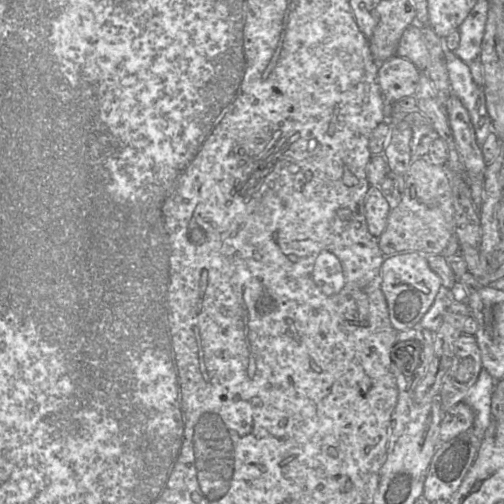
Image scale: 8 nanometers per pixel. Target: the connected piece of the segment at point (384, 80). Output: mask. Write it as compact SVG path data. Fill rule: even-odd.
M394 55L379 64L378 83L389 108L401 98L413 96L420 77L419 69L408 59Z

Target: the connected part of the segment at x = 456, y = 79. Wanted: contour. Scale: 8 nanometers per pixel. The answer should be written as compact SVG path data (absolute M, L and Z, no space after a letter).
M445 38L442 40L446 66L451 86L451 94L457 96L470 115L474 128L483 126L487 114L483 88L477 85L471 75L469 64L451 51Z

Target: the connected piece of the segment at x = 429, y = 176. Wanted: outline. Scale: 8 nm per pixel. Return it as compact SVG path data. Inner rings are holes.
M426 157L415 158L406 172L402 199L392 205L386 228L378 237L380 250L384 257L403 252L441 254L454 234L454 227L452 186L446 166L433 164Z

